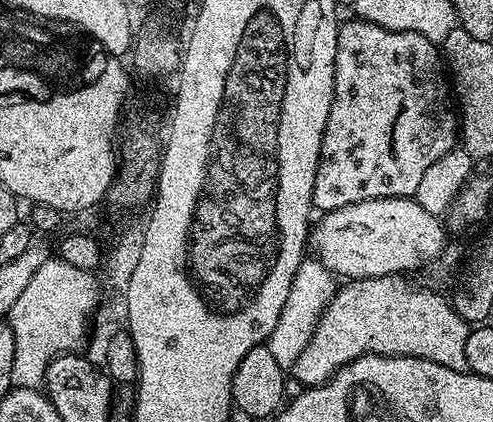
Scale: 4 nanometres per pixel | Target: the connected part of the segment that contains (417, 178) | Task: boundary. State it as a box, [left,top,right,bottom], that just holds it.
[311,21,457,212]

